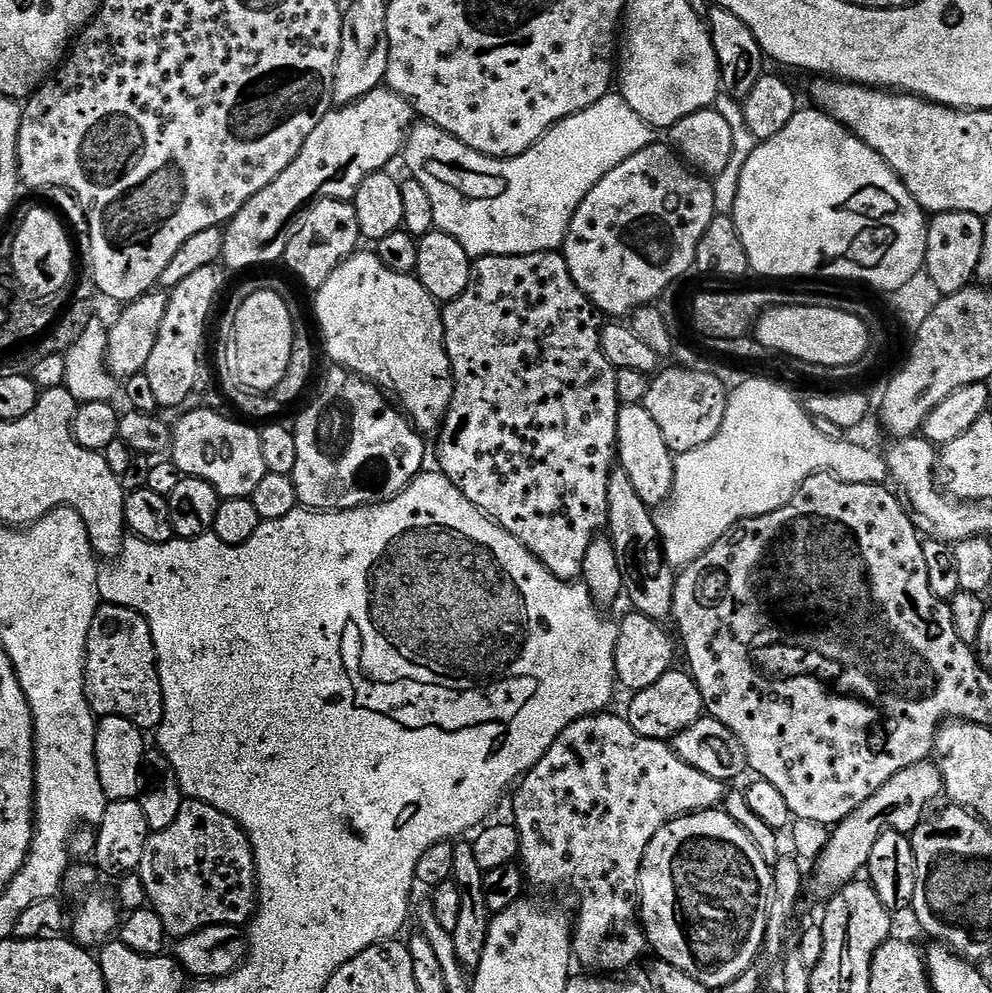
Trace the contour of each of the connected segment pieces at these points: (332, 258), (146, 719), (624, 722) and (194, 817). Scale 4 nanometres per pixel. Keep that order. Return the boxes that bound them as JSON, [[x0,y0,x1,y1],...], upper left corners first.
[[282,200,361,290],[84,603,164,730],[512,714,726,974],[138,799,258,938]]

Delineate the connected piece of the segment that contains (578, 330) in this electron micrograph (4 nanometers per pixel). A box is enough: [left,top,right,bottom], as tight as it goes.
[436,251,622,582]

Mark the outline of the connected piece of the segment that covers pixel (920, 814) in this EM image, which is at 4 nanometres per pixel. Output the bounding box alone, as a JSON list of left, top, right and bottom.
[815,760,942,894]

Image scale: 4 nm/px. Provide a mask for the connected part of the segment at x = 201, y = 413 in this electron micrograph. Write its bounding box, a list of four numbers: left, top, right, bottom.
[170,408,268,500]

